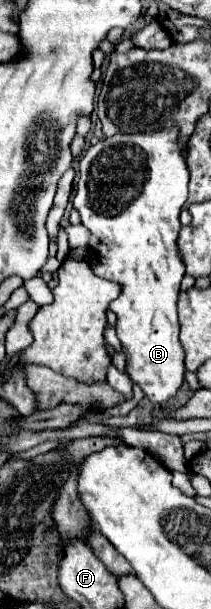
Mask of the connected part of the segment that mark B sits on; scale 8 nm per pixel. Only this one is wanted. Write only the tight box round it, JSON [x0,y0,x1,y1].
[73,124,189,404]

